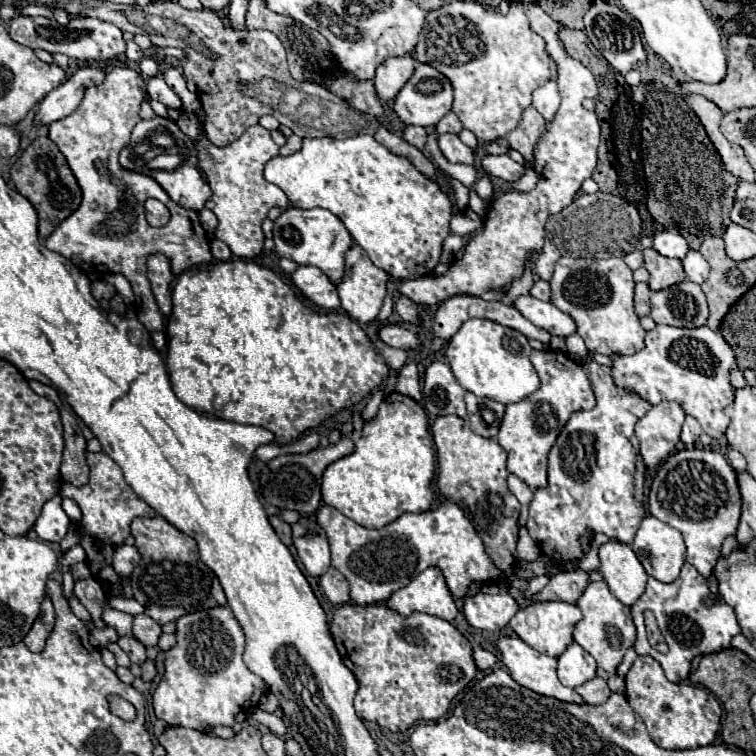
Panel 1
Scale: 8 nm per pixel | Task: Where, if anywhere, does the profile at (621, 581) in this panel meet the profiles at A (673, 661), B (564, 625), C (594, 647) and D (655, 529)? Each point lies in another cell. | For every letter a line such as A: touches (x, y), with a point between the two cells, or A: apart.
A: touches (642, 593)
B: apart
C: touches (615, 595)
D: touches (639, 560)

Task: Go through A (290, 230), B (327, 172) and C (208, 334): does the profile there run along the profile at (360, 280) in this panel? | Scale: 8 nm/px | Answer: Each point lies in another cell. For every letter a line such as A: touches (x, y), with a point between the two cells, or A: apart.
A: touches (345, 264)
B: touches (371, 259)
C: touches (350, 317)

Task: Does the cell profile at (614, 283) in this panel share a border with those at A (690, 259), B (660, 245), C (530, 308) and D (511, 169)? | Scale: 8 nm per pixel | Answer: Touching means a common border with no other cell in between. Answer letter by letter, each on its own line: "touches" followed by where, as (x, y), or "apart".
A: apart
B: apart
C: touches (565, 313)
D: apart

